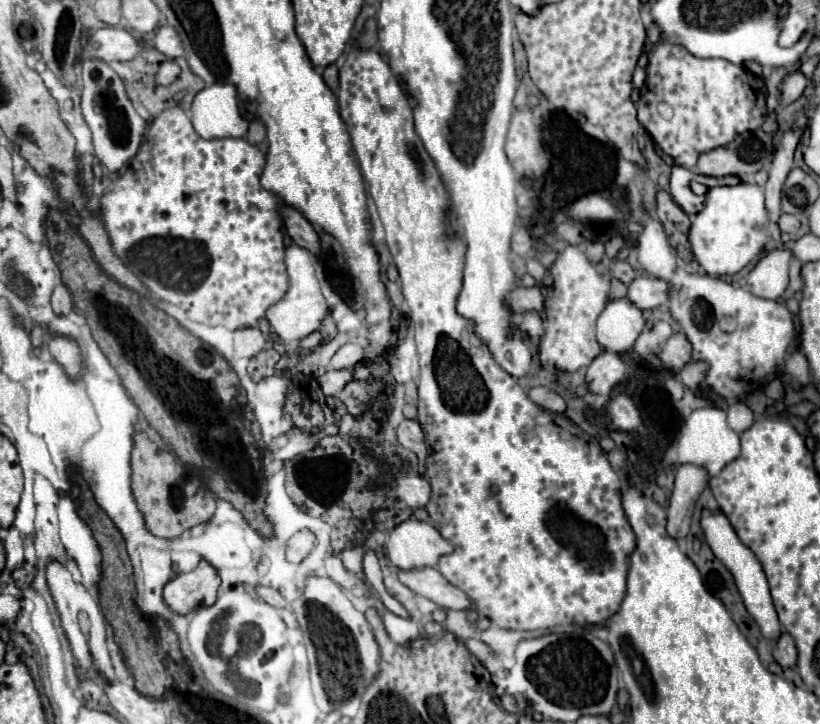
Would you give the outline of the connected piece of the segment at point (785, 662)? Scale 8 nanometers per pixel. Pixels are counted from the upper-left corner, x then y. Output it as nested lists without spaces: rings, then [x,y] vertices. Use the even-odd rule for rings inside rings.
[[[782,634],[776,648],[774,648],[774,660],[782,666],[782,668],[796,668],[796,646],[792,642],[790,634]]]

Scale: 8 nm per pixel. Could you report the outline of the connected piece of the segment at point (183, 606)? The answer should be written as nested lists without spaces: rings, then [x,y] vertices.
[[[200,562],[190,574],[178,574],[164,588],[164,602],[176,614],[194,612],[200,606],[212,606],[216,602],[216,590],[220,576],[208,562]]]

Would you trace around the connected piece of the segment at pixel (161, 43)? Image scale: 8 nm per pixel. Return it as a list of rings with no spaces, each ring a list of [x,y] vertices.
[[[160,26],[158,28],[158,36],[154,38],[154,42],[156,42],[158,52],[162,52],[170,60],[174,60],[174,58],[184,54],[180,36],[176,34],[176,30],[172,30],[172,26]]]

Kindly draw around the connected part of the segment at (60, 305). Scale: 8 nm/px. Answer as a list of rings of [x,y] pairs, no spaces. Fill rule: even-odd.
[[[58,284],[52,294],[52,308],[56,314],[70,314],[74,310],[72,296],[64,284]]]

